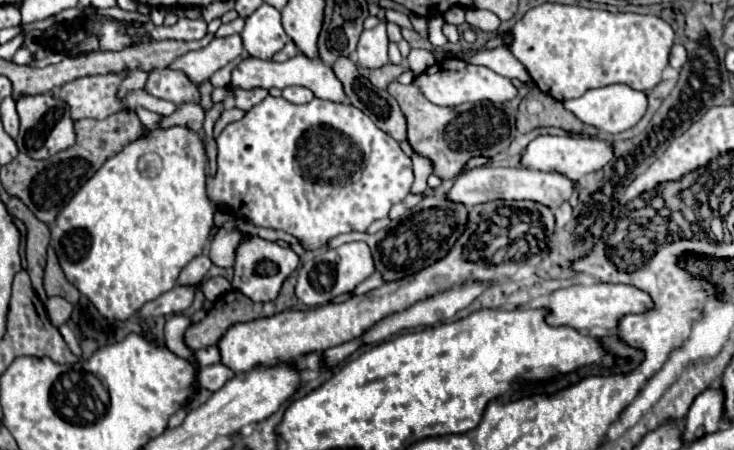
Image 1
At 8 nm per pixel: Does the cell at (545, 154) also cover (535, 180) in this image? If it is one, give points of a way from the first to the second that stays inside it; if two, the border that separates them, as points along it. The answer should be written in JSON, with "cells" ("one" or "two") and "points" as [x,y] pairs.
{"cells":"two","points":[[523,167],[532,170],[541,170],[542,172],[557,172],[562,174],[562,176],[567,176],[570,180],[573,180],[573,183]]}

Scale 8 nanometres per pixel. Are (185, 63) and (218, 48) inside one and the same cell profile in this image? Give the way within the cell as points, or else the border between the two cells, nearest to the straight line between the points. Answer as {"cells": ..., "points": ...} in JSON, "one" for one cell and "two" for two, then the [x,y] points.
{"cells":"one","points":[[201,57]]}

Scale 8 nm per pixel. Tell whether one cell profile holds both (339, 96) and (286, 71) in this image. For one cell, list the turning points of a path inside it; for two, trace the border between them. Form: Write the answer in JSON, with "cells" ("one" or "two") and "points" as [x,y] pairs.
{"cells":"one","points":[[296,64]]}

